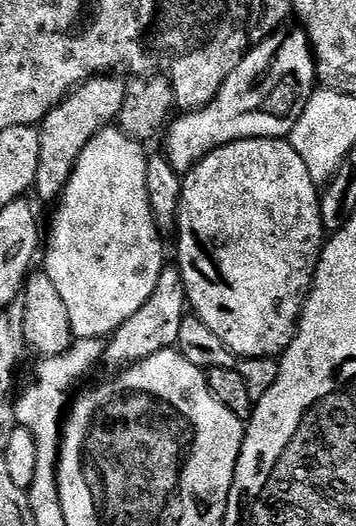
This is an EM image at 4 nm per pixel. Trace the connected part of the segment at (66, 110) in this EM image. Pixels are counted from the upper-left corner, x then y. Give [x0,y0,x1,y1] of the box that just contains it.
[35,74,125,202]

